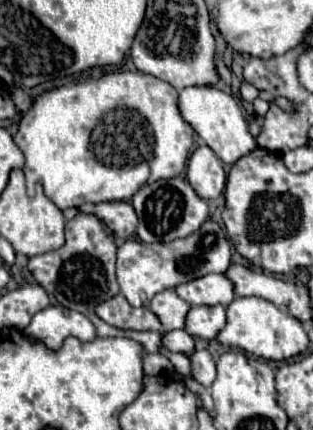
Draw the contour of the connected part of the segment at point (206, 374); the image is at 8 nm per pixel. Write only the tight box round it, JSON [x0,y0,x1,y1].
[190,350,216,388]

